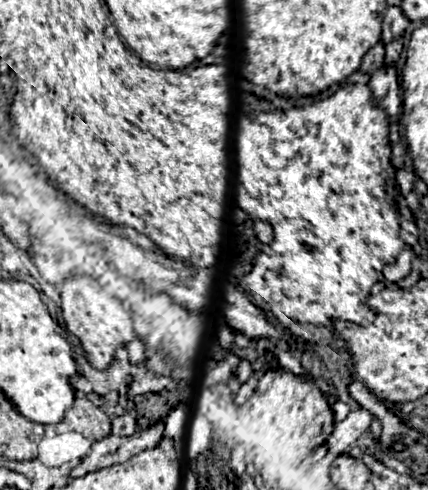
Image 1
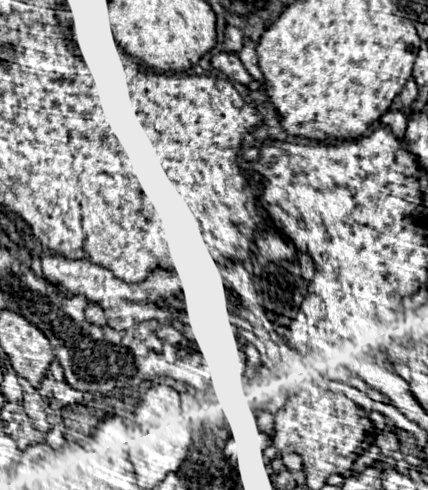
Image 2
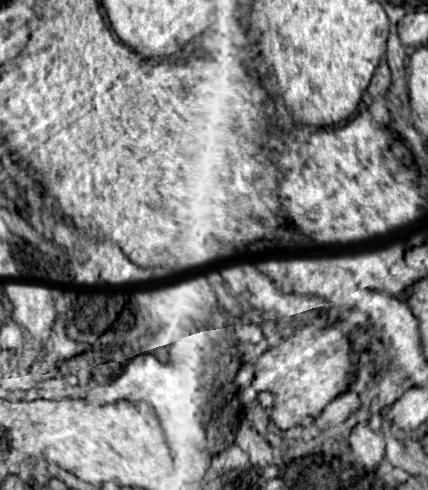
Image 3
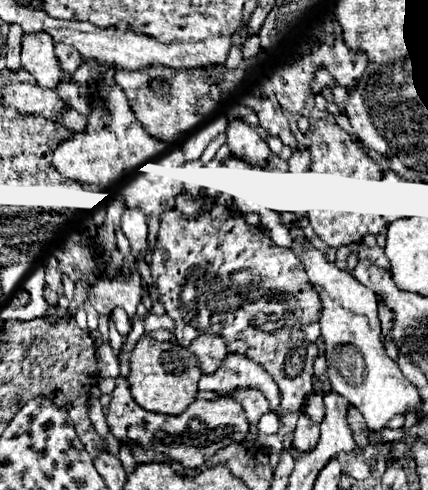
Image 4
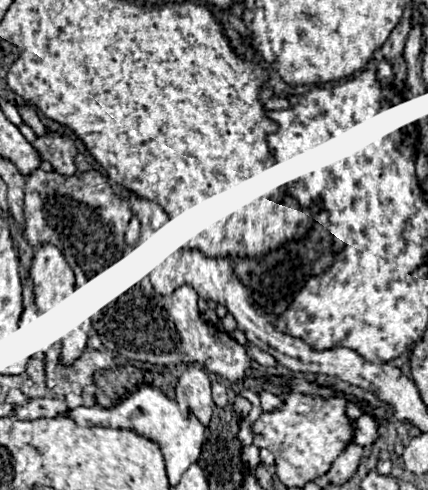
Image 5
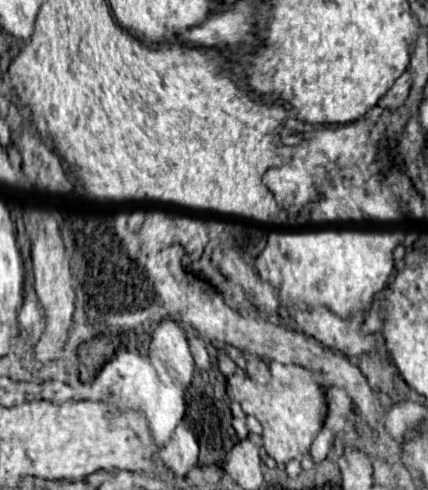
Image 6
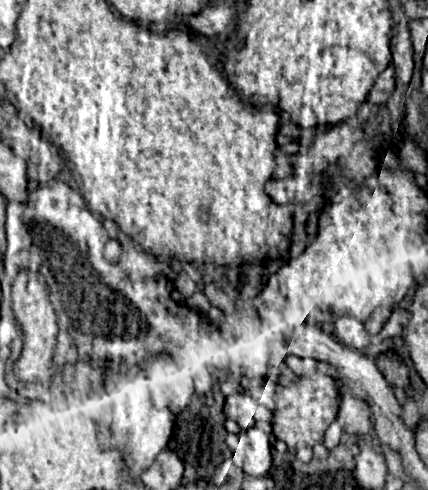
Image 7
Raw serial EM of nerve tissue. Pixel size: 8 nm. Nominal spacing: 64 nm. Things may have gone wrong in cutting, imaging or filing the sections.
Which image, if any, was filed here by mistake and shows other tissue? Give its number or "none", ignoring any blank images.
4

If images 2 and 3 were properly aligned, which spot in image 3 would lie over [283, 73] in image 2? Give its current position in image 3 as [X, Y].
[280, 34]

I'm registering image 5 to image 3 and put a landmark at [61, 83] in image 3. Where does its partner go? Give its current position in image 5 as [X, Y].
[52, 45]

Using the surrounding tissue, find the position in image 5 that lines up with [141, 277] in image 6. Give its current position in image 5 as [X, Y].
[161, 317]

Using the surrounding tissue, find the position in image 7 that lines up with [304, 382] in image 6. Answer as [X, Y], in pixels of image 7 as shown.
[320, 374]

